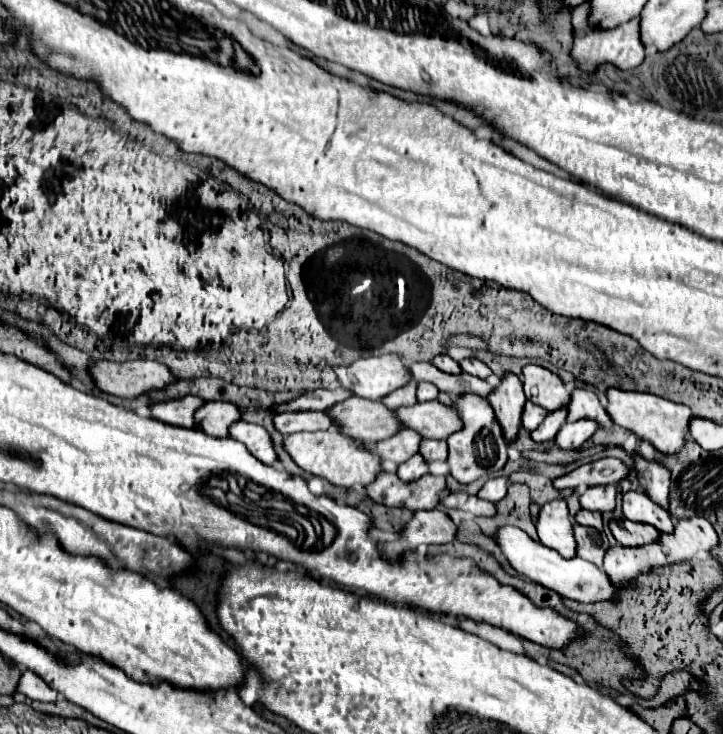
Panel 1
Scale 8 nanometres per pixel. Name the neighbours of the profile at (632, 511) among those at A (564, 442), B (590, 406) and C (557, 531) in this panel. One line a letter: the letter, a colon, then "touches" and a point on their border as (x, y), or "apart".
A: apart
B: apart
C: apart

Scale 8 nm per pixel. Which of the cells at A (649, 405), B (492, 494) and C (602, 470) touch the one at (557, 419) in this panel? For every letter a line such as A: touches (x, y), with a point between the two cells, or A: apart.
A: apart
B: apart
C: apart

